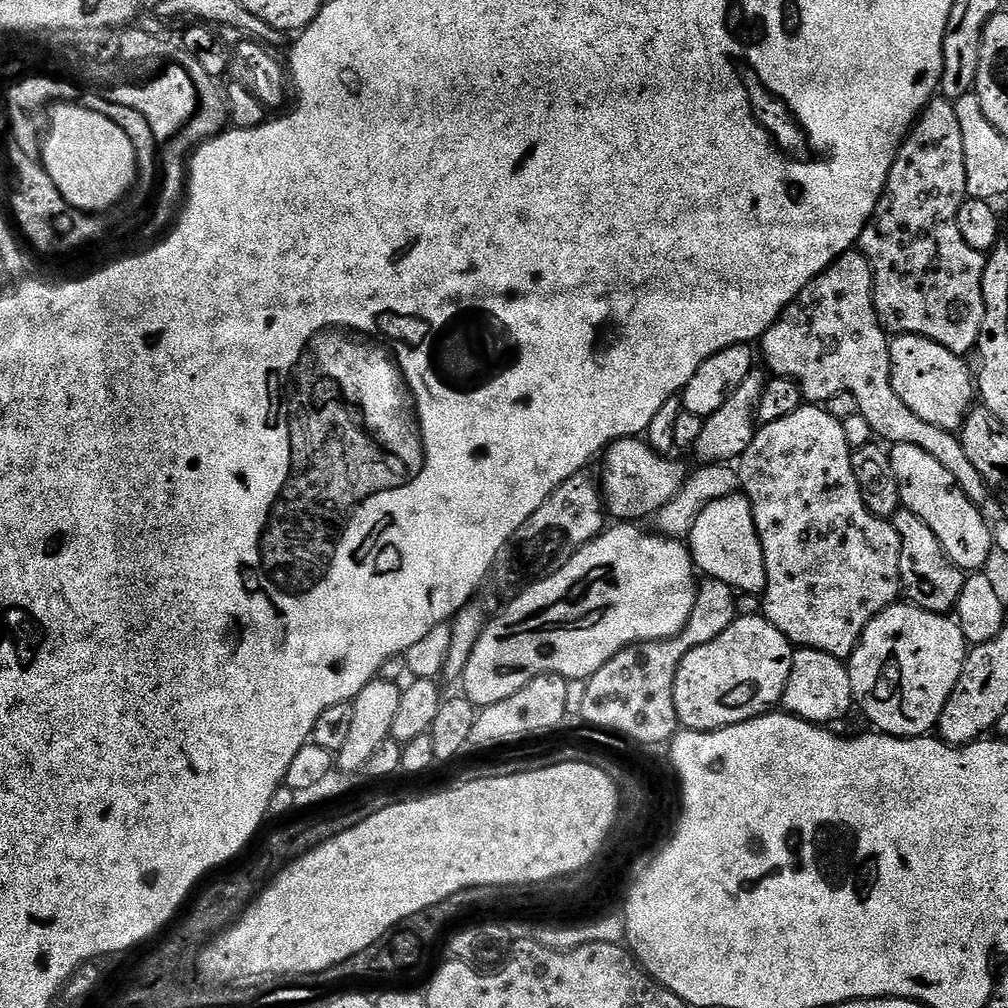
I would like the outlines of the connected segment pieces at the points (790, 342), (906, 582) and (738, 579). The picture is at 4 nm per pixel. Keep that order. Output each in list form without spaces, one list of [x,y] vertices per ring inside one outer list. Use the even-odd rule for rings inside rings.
[[[856,250],[845,252],[825,272],[814,277],[806,286],[806,290],[802,290],[802,294],[794,298],[794,302],[776,319],[774,326],[766,330],[762,338],[764,360],[769,368],[767,371],[772,371],[773,377],[784,376],[793,380],[800,387],[801,397],[805,401],[827,402],[834,398],[834,394],[854,394],[854,398],[858,398],[860,415],[866,418],[866,422],[870,422],[873,433],[881,441],[888,440],[884,442],[889,445],[909,444],[926,450],[930,458],[938,458],[938,462],[942,462],[942,466],[946,466],[946,470],[954,474],[960,488],[975,504],[987,505],[988,496],[990,497],[989,486],[982,474],[978,474],[977,468],[970,463],[966,450],[962,450],[959,435],[942,430],[938,426],[930,426],[930,422],[922,422],[922,418],[918,418],[918,414],[914,414],[914,410],[910,410],[910,406],[906,406],[906,402],[902,402],[902,398],[894,394],[889,343],[889,333],[880,327],[880,319],[874,306],[872,271],[867,258]]]
[[[901,507],[890,523],[898,530],[898,538],[902,542],[902,562],[900,563],[900,587],[903,595],[911,603],[931,612],[951,613],[955,609],[958,598],[962,594],[965,573],[950,562],[950,558],[942,550],[938,538],[934,538],[934,530],[918,518],[908,508]]]
[[[743,494],[710,501],[693,522],[686,543],[692,553],[692,563],[705,577],[726,582],[726,586],[737,593],[749,592],[760,596],[767,588],[762,542],[758,538],[752,507]]]

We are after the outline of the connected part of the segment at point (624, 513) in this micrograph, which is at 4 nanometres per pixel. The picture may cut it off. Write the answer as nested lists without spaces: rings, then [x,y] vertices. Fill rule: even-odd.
[[[629,438],[626,440],[615,440],[608,445],[602,453],[604,465],[598,471],[598,483],[602,489],[602,495],[606,505],[606,512],[609,517],[620,522],[644,522],[644,519],[655,517],[664,506],[676,494],[689,478],[689,469],[684,469],[673,457],[668,454],[661,454],[654,451],[643,439]]]

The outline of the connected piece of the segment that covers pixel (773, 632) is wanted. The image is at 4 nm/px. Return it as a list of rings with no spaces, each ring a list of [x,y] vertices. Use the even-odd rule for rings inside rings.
[[[737,616],[732,625],[718,638],[690,650],[678,666],[674,684],[674,710],[678,710],[680,724],[689,732],[717,732],[720,728],[729,728],[755,716],[762,716],[773,711],[772,708],[784,699],[786,682],[792,669],[794,645],[770,623],[768,617]]]

